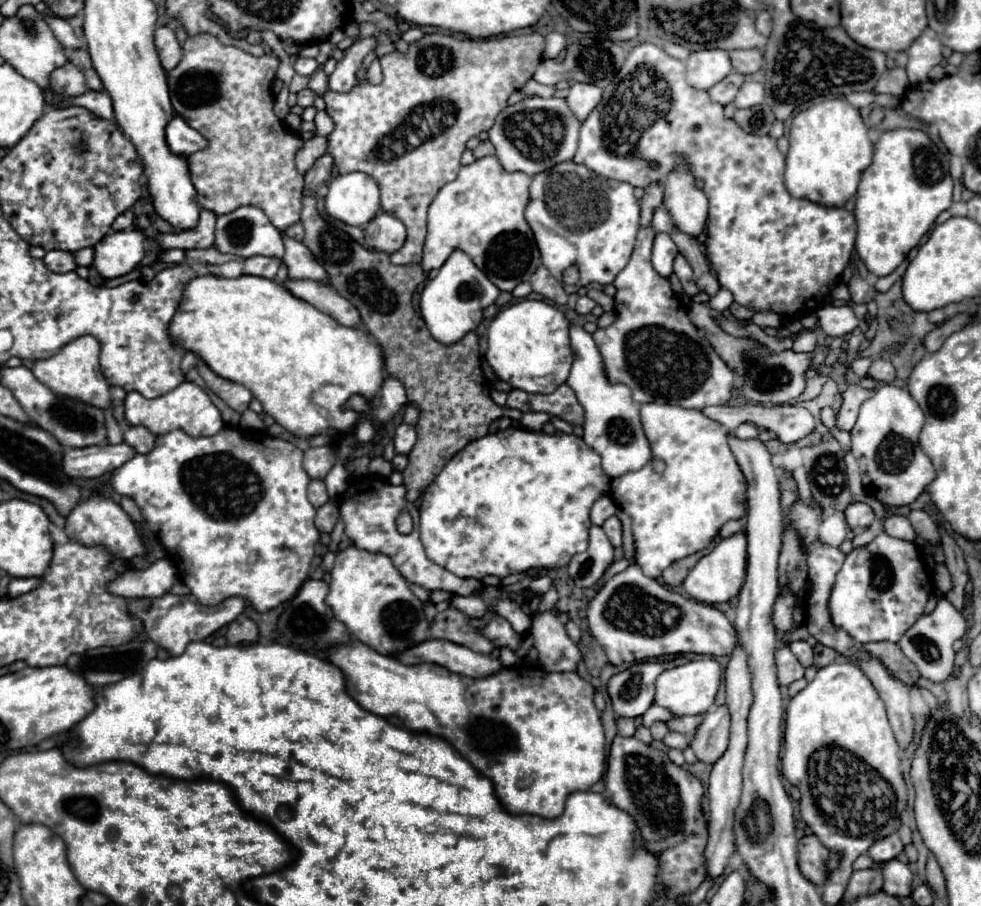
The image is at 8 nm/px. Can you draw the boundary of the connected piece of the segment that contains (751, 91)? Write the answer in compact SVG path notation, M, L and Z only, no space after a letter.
M744 82L734 100L734 106L736 108L752 108L762 102L764 102L764 86L760 82Z

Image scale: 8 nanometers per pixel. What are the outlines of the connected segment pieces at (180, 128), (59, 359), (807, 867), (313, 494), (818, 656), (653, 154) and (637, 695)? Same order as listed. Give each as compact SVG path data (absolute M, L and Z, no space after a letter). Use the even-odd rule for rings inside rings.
M174 116L166 126L166 142L170 150L180 156L190 156L208 146L208 140L194 128L190 128L180 116Z
M82 336L82 338L76 338L68 344L64 344L54 356L34 362L32 374L42 384L46 384L54 394L70 396L74 400L80 400L80 402L86 402L86 404L92 404L92 406L98 406L98 408L108 408L112 404L110 386L100 372L98 356L100 356L98 340L94 336Z
M804 836L798 842L798 868L806 880L812 884L824 884L828 878L828 872L824 868L824 862L828 858L828 848L820 844L816 836Z
M310 480L310 484L308 484L308 500L312 502L314 508L320 508L322 504L328 502L326 486L324 486L322 480Z
M822 644L814 646L814 666L816 668L824 668L838 658L842 658L842 656L834 648L828 648L828 646L822 646Z
M640 44L636 48L630 50L624 66L620 68L620 72L616 74L616 80L612 80L612 84L608 84L608 88L604 88L604 96L600 100L600 104L590 112L590 116L582 122L580 128L580 144L578 144L578 152L574 156L576 164L584 164L590 170L598 170L598 176L610 178L610 180L622 180L628 182L636 188L648 188L648 184L664 184L664 180L670 176L670 172L674 172L676 168L688 168L688 172L692 172L692 176L696 176L696 180L704 182L704 194L708 196L710 202L710 214L708 214L708 224L706 224L706 250L708 250L708 258L712 262L712 268L718 274L718 282L722 288L728 288L734 294L734 300L738 304L746 304L752 306L754 310L772 310L778 314L800 314L800 312L814 312L818 310L824 300L828 298L830 290L836 286L836 280L840 280L844 268L850 262L852 250L854 250L854 240L856 240L856 220L854 214L848 212L846 208L826 208L808 200L798 200L794 196L788 194L786 186L784 186L784 156L776 146L776 138L772 136L752 136L748 132L744 132L732 118L728 118L724 114L724 106L716 104L710 100L706 90L698 90L692 88L686 82L686 66L682 60L668 56L660 46L656 44Z
M676 656L666 662L640 662L612 676L608 682L608 694L610 694L616 716L620 718L642 716L654 704L656 678L664 670L684 662L688 662L684 656Z

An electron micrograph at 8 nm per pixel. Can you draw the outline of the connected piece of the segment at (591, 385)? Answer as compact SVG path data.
M572 326L570 344L574 364L566 384L576 392L576 398L584 408L584 442L602 456L602 470L610 478L618 478L630 470L640 470L648 460L652 460L652 450L640 422L640 404L632 400L628 386L608 380L604 360L592 340L592 334L580 326Z

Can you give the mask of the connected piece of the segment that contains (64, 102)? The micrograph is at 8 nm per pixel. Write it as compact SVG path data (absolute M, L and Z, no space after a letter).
M88 90L88 92L80 94L80 96L74 96L74 98L56 96L54 102L52 102L52 108L70 108L70 106L82 106L82 108L94 112L96 116L114 122L112 100L110 100L110 96L106 92L92 92L92 90Z

